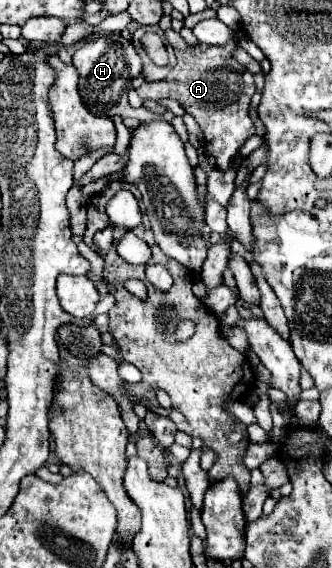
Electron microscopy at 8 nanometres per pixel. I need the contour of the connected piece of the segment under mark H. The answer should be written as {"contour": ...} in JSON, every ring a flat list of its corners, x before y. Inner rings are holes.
{"contour":[[104,35,100,39,86,41,76,49,72,63,80,73,80,81,78,81,80,95,92,113,104,115,104,117,120,115,120,117,140,119,142,109,134,109,128,103,128,91,130,91,132,79,138,77,142,71,142,59,136,47,128,39,112,39]]}

